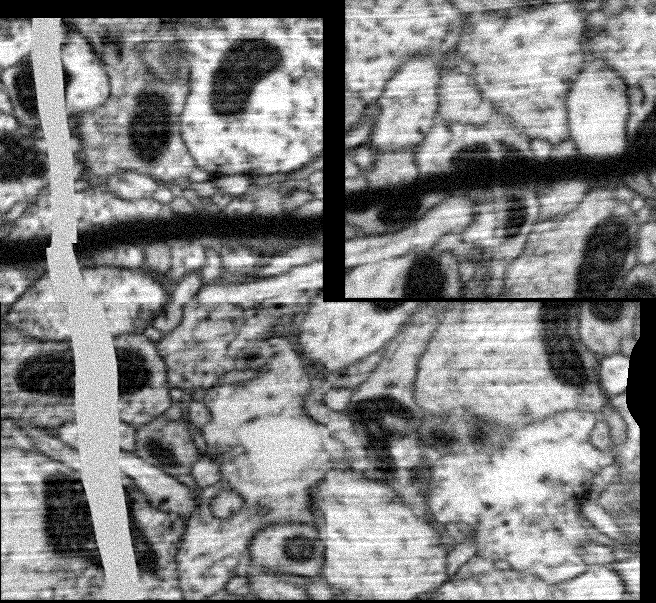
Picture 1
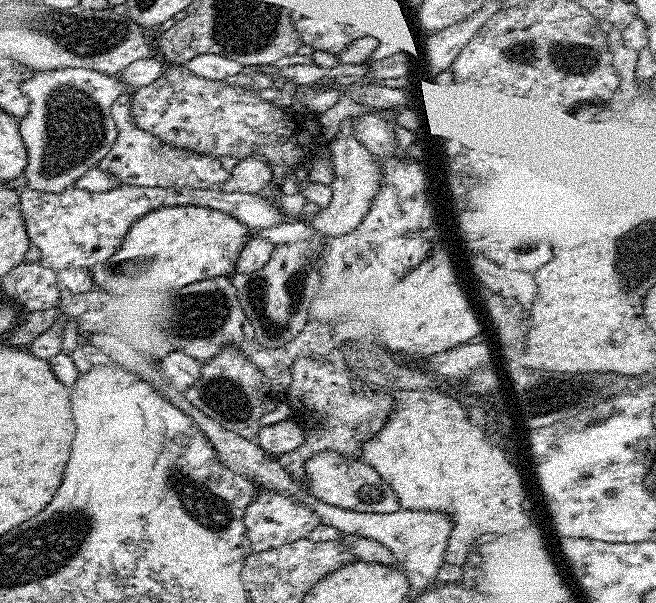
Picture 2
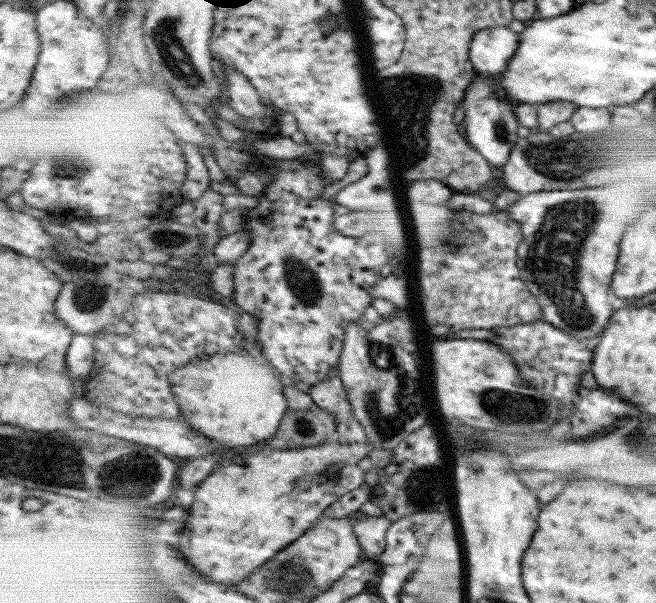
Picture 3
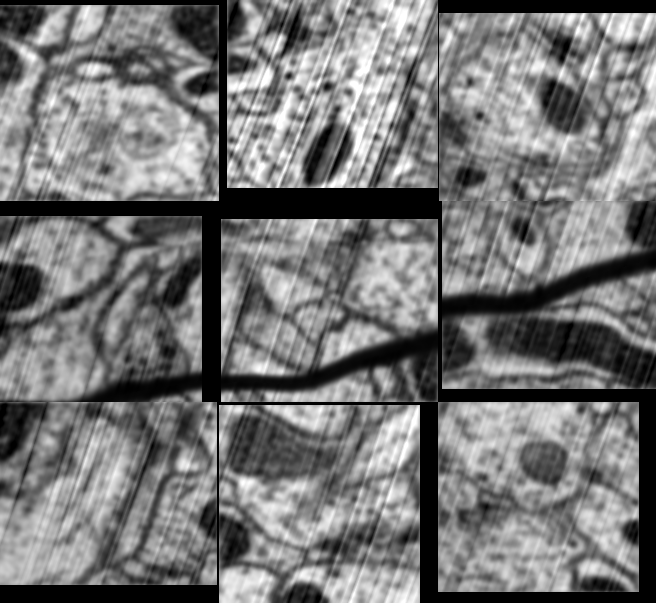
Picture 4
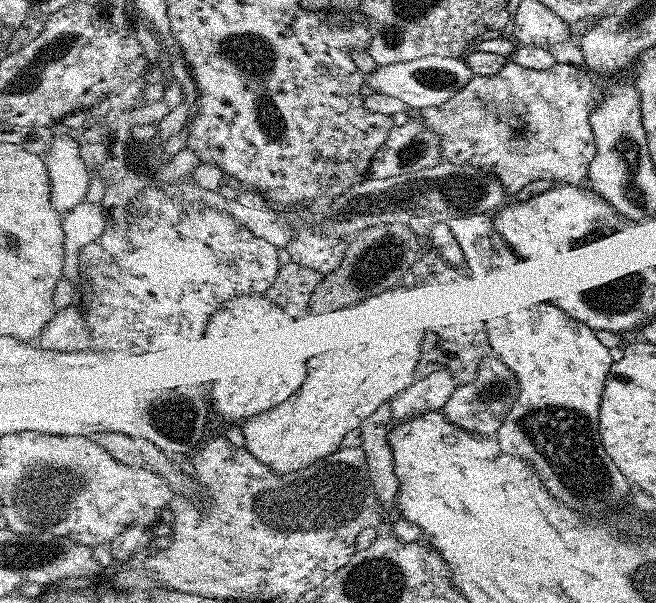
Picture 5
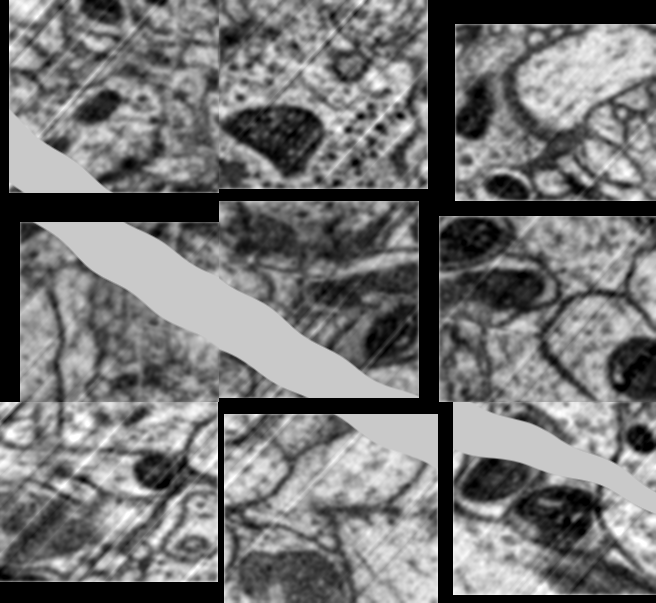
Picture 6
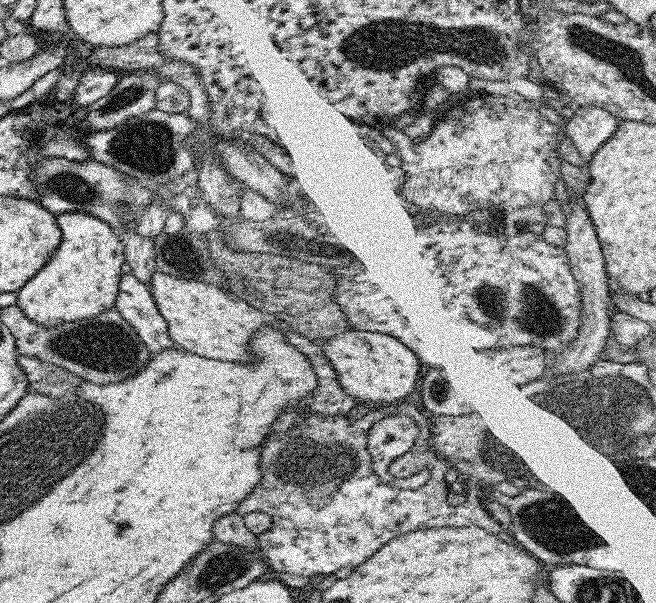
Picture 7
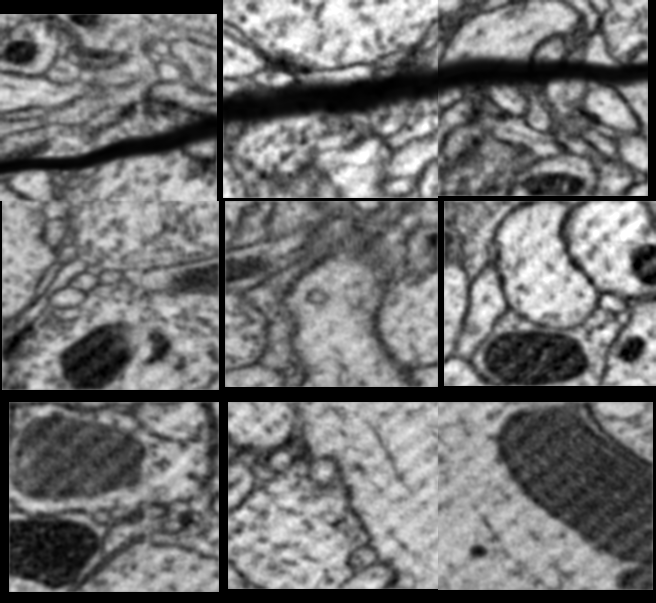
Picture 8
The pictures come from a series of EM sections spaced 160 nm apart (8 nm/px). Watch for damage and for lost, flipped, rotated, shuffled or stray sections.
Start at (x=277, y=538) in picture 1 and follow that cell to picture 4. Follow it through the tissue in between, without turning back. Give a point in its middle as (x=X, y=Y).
(x=270, y=466)

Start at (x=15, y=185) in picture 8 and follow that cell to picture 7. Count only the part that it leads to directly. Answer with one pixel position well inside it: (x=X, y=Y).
(x=591, y=128)

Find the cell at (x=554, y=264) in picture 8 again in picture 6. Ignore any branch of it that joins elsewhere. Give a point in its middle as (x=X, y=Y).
(x=523, y=388)

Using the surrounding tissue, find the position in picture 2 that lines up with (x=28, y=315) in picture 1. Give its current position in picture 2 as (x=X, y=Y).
(x=143, y=260)

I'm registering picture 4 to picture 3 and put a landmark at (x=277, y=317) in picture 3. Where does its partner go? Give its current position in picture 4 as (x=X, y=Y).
(x=332, y=241)

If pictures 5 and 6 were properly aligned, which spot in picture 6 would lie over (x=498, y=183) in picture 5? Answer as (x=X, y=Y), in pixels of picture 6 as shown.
(x=531, y=289)

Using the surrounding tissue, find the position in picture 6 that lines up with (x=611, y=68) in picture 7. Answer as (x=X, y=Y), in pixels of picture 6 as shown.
(x=60, y=137)

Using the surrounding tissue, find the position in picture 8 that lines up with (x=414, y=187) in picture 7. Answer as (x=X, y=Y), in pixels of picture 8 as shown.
(x=247, y=231)

